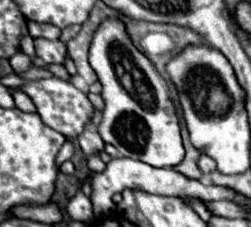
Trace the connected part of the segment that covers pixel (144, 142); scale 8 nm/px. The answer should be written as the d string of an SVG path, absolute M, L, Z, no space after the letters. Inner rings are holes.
M104 20L90 44L90 66L102 84L104 110L98 134L122 156L146 162L152 168L174 168L184 160L184 146L176 108L166 82L154 64L132 44L120 20Z

